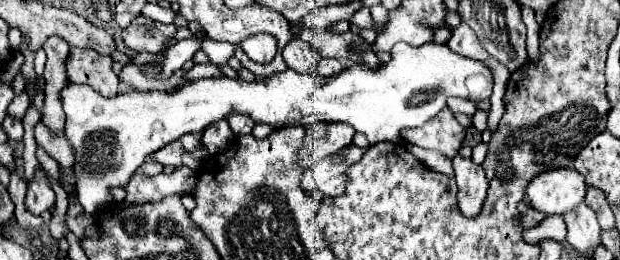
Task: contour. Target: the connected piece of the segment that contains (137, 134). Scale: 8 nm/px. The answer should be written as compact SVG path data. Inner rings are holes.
M397 43L391 51L391 61L383 63L379 71L349 67L341 75L321 77L287 69L281 75L253 83L209 77L189 81L177 93L129 91L111 99L101 97L89 85L69 85L61 91L61 101L67 115L65 137L75 151L73 187L85 213L95 215L109 203L115 203L109 189L125 187L151 153L185 133L199 133L235 111L249 115L255 123L269 123L275 129L339 121L363 133L371 145L381 141L405 143L401 129L421 127L445 107L449 97L477 103L489 99L491 93L493 75L483 61L463 57L439 43L425 43L421 47Z

